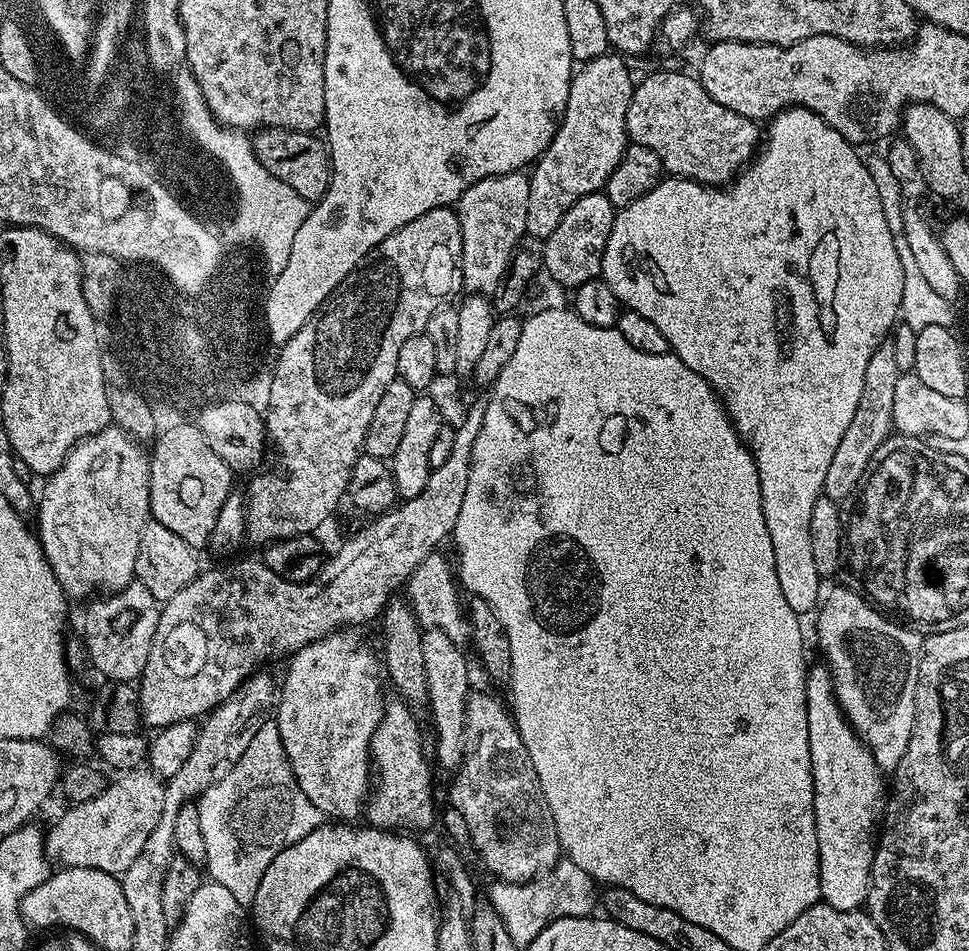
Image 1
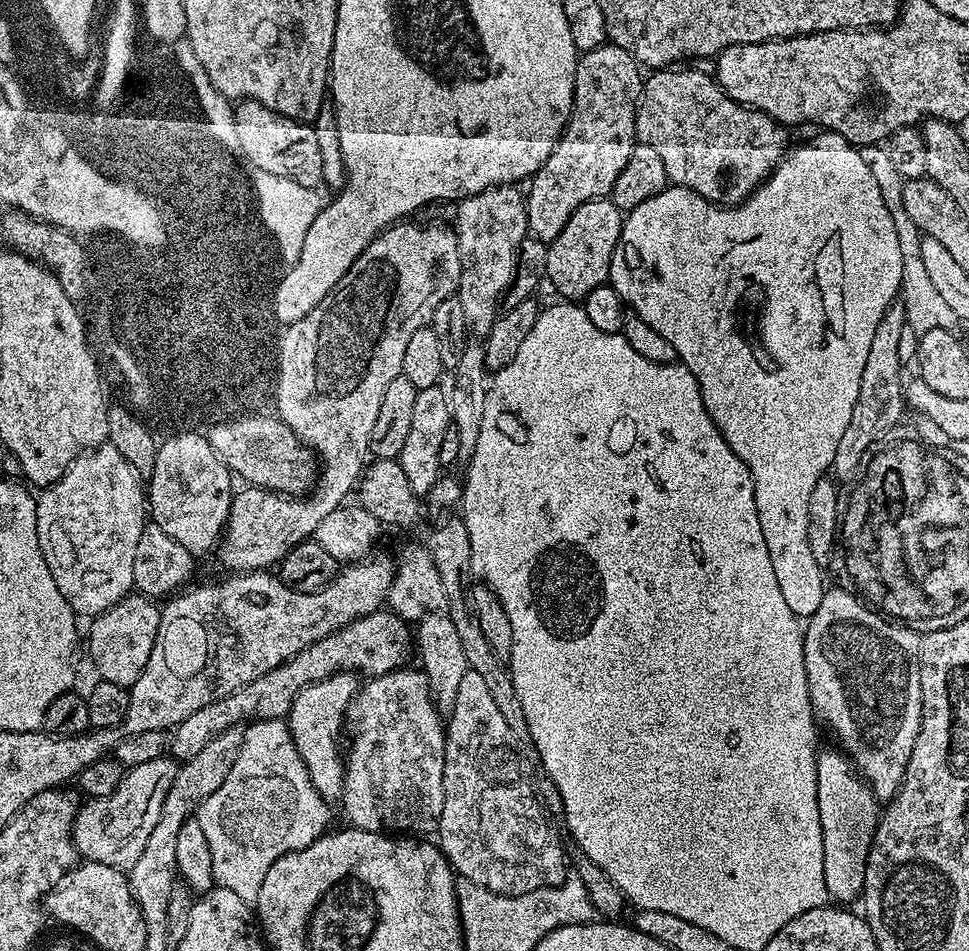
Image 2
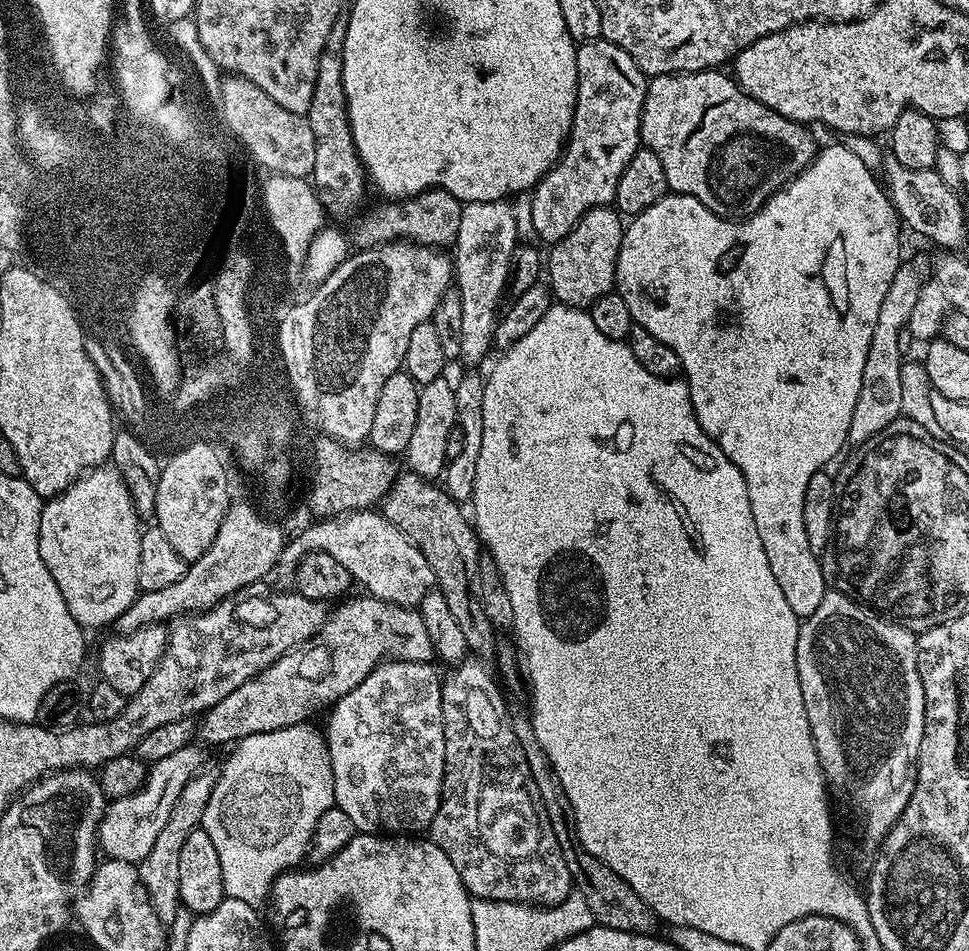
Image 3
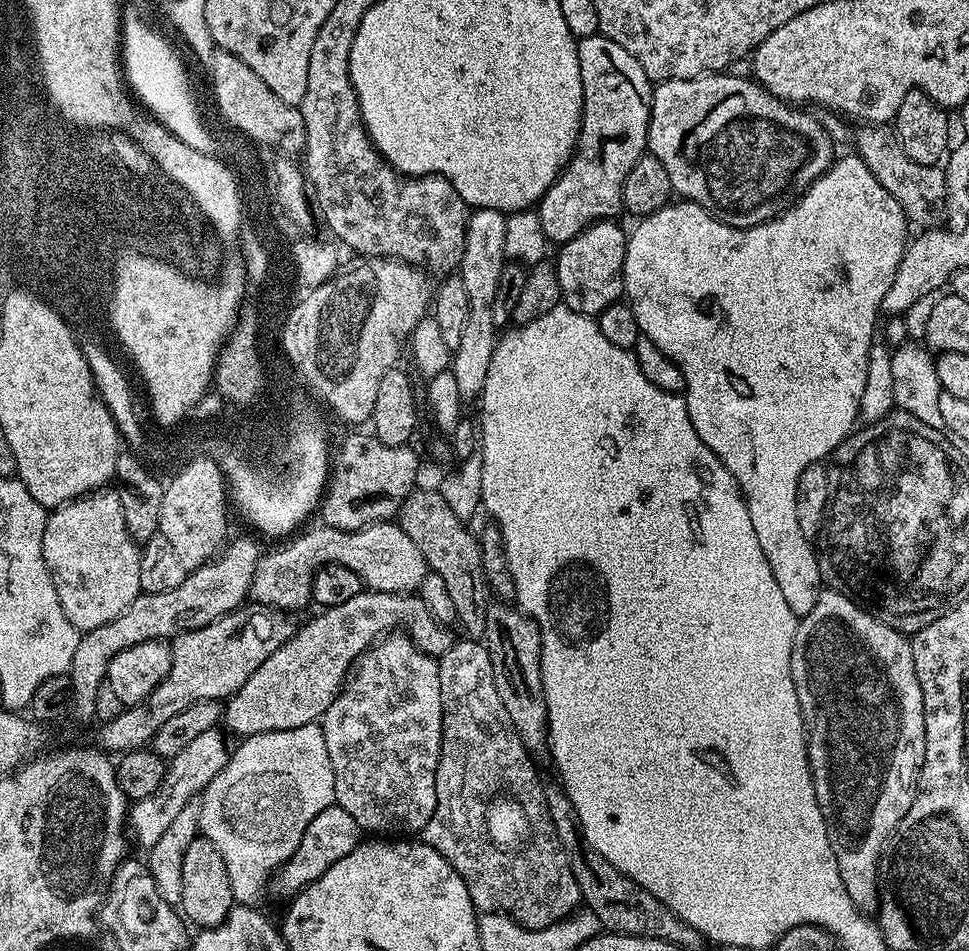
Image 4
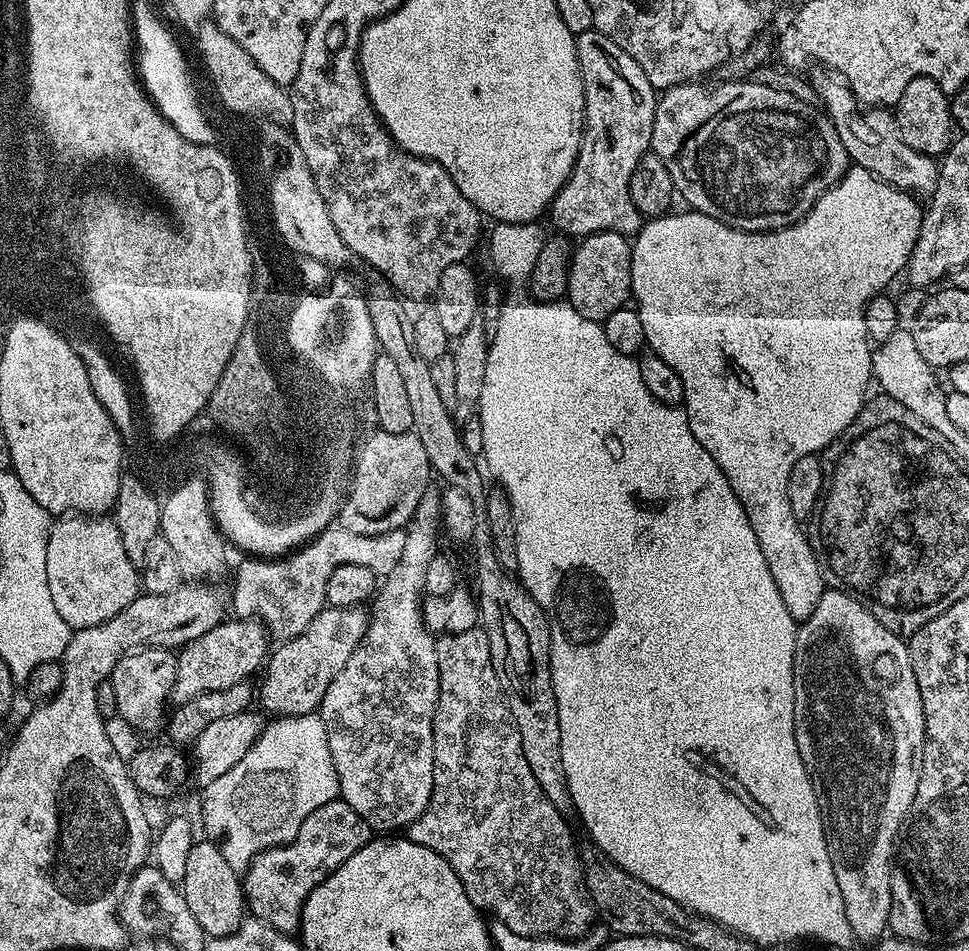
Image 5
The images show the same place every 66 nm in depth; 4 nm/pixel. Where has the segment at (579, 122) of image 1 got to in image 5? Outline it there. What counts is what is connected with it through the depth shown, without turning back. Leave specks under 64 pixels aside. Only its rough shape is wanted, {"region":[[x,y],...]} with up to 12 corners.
{"region":[[576,37],[584,136],[552,200],[568,238],[632,238],[630,174],[658,92],[618,42]]}

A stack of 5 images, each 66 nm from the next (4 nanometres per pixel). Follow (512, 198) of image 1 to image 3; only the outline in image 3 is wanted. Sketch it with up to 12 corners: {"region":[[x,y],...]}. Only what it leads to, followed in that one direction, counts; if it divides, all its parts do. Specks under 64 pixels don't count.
{"region":[[464,204],[454,245],[460,360],[493,351],[516,219]]}

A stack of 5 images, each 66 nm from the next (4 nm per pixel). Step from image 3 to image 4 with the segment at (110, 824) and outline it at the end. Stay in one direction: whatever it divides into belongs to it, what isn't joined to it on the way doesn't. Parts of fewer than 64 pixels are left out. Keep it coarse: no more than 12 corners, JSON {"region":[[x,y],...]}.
{"region":[[219,727],[171,757],[160,789],[128,809],[144,850],[224,769]]}

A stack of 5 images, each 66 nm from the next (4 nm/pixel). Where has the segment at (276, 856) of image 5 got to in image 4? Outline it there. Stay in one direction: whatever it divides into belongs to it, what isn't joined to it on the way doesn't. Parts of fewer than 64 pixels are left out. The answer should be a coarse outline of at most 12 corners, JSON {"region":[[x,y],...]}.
{"region":[[338,806],[310,822],[271,891],[297,896],[346,858],[362,829]]}

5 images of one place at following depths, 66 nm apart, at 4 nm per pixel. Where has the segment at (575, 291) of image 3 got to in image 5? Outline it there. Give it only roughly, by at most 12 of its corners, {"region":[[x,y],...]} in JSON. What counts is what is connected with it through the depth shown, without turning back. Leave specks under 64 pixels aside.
{"region":[[616,232],[575,245],[567,303],[602,322],[632,296],[632,250]]}

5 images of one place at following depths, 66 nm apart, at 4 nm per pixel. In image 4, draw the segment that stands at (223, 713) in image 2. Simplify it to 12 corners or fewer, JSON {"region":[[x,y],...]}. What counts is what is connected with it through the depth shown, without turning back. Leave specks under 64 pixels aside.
{"region":[[419,595],[320,610],[224,704],[236,738],[317,723],[395,624],[454,643]]}

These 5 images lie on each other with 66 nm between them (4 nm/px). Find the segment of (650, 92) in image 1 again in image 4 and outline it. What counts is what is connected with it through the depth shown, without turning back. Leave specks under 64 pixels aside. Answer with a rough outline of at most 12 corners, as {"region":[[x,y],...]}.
{"region":[[732,74],[661,80],[647,151],[723,224],[834,163],[800,106]]}

